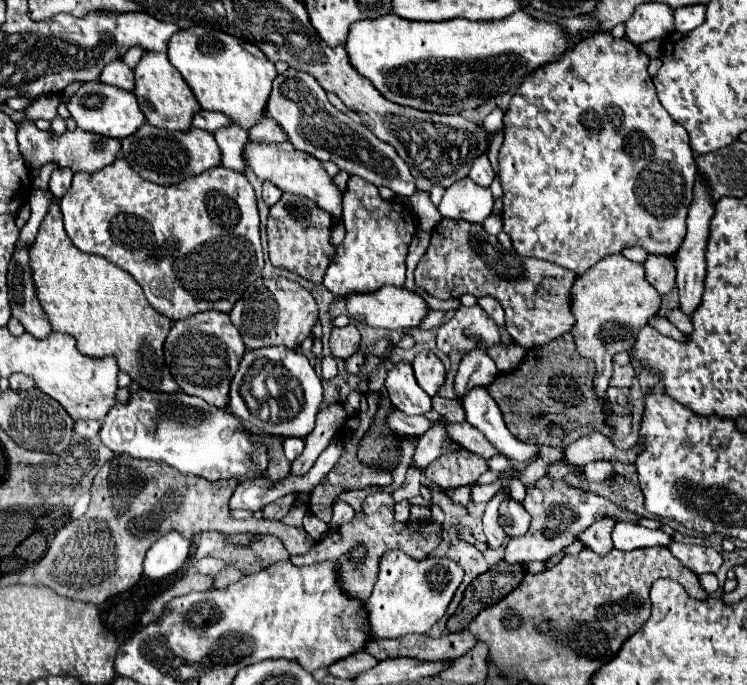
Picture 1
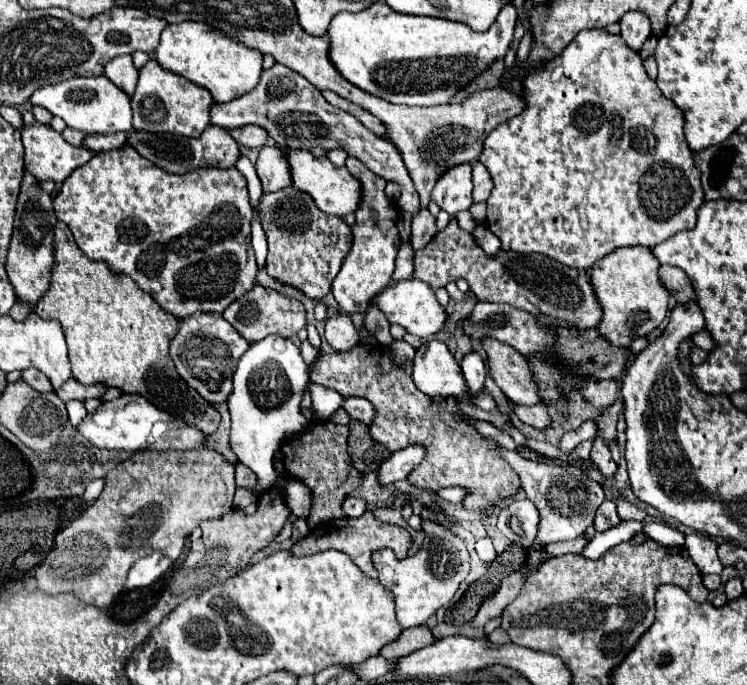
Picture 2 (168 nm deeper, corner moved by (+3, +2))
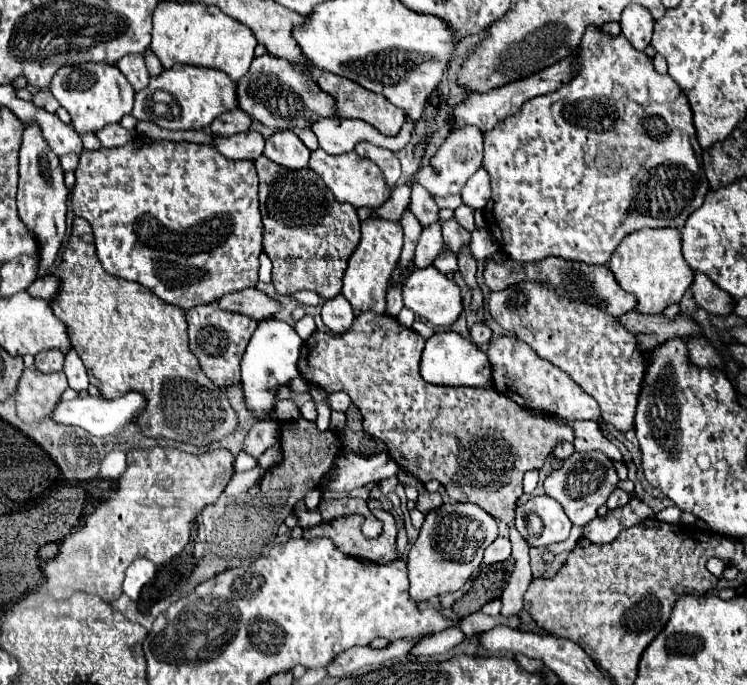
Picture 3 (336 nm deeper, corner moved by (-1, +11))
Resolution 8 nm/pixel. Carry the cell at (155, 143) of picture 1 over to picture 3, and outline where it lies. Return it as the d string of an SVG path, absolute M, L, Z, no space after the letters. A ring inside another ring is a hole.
M248 131L248 133L238 133L232 137L220 137L214 135L214 143L212 147L218 149L218 153L222 153L224 157L232 159L232 161L242 161L242 159L258 159L262 155L264 149L264 137L256 131Z

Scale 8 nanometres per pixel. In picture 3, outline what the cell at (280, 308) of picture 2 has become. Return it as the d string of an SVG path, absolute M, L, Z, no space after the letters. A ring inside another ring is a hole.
M250 287L250 289L238 291L238 293L230 293L228 297L222 297L220 309L248 315L260 323L264 319L270 319L274 313L278 313L282 309L282 305L276 299L272 299L270 295L266 295L264 291Z

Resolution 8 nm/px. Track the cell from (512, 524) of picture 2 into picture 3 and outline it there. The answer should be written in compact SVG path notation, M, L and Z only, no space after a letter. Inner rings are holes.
M540 495L530 497L516 507L516 529L528 541L528 545L542 547L568 539L572 525L566 513L562 511L562 505L558 505L558 501L550 499L548 495ZM534 515L540 517L542 529L532 527L530 519Z

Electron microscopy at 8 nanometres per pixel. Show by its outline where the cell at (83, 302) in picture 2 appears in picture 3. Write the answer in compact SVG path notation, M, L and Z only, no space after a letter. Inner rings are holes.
M74 217L72 221L72 233L70 233L70 239L68 239L68 245L64 249L64 255L62 255L62 263L52 271L52 275L56 275L56 279L60 281L60 289L52 301L52 313L64 321L70 329L70 339L72 339L72 345L78 353L78 357L82 359L84 367L88 369L88 375L90 375L90 381L102 391L102 397L106 399L114 399L114 397L122 397L126 391L140 391L146 395L148 399L148 407L146 407L146 413L142 413L142 421L138 421L138 427L144 435L148 437L168 437L168 439L176 439L176 441L184 441L184 443L192 443L192 445L208 445L212 441L218 441L222 437L226 437L228 433L232 433L236 429L236 415L228 403L226 397L222 397L220 389L198 369L198 359L188 351L188 333L186 333L186 319L184 319L184 311L174 307L174 305L168 305L168 303L162 303L150 289L144 289L142 285L138 285L136 281L126 281L126 279L118 279L116 275L110 275L104 271L104 267L100 265L98 257L96 257L96 249L94 249L94 237L92 237L92 229L86 221Z

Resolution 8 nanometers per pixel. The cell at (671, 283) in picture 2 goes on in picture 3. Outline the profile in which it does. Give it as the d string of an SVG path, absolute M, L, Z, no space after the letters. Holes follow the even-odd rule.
M694 271L694 281L690 285L694 301L708 313L714 315L730 315L730 295L726 295L718 285L714 285L708 277Z

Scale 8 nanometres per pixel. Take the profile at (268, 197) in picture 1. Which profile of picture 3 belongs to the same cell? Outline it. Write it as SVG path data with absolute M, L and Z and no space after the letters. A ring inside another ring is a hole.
M276 131L266 139L264 155L286 169L302 169L308 165L310 151L294 131Z

